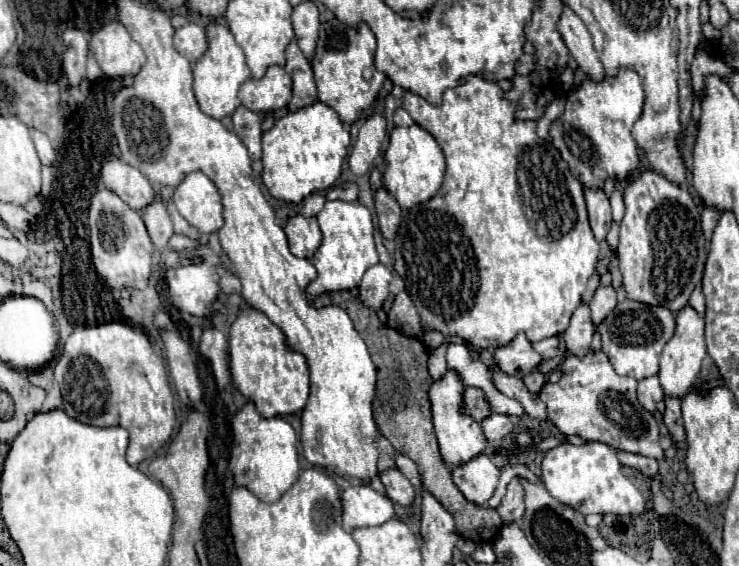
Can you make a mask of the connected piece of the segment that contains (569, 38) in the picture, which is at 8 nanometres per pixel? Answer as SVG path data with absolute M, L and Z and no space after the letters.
M564 6L564 12L558 22L558 30L560 30L572 58L578 62L580 70L594 82L600 82L606 74L604 74L602 62L592 46L592 38L588 34L584 22L568 6Z

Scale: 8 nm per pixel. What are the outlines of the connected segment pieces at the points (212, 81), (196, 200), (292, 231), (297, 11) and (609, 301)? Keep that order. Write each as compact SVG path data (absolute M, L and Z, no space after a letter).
M210 20L204 30L206 30L206 36L208 36L208 48L202 54L202 58L194 62L194 68L192 68L192 72L194 72L194 94L196 94L196 100L202 108L202 112L220 120L224 116L230 116L240 106L238 90L250 78L250 72L248 72L242 48L236 44L232 32L224 24Z
M202 172L188 174L176 186L172 200L178 212L204 234L216 232L220 230L220 224L224 224L218 188Z
M300 214L292 216L286 222L284 232L288 236L288 244L290 244L294 256L312 258L322 242L322 232L318 228L316 216L312 216L312 218L306 218Z
M300 2L292 12L292 28L294 28L296 44L300 46L306 58L312 58L320 28L318 8L312 2Z
M612 286L598 288L588 306L590 306L590 318L598 326L616 308L616 292L614 292L614 288Z

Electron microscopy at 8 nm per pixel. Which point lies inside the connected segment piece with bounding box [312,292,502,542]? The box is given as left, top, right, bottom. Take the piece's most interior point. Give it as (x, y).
(401, 407)

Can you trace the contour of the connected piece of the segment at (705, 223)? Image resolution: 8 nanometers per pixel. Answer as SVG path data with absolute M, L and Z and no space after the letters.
M704 208L704 212L702 212L702 232L704 232L706 244L710 242L712 232L714 232L714 226L716 226L718 220L720 220L720 212L718 212L718 210L714 210L714 208Z

